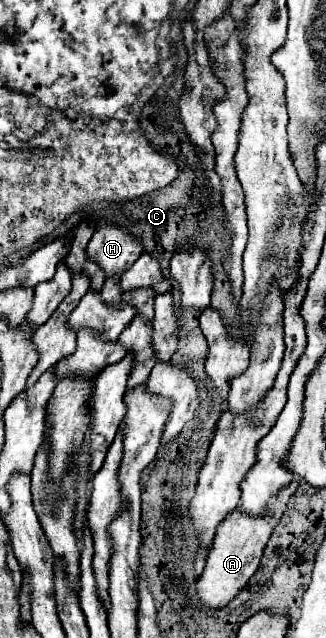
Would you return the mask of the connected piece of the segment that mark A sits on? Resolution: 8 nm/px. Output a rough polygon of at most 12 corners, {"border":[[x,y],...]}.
{"border":[[300,479],[278,497],[274,517],[218,527],[196,595],[222,609],[260,565],[262,551]]}

